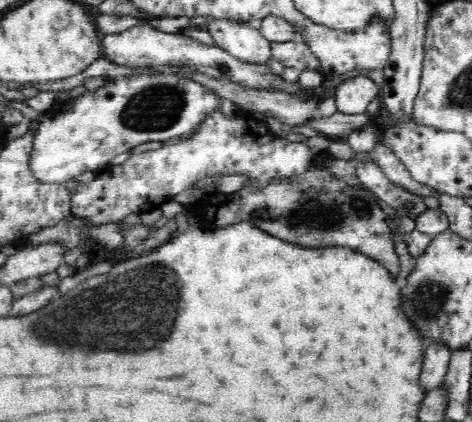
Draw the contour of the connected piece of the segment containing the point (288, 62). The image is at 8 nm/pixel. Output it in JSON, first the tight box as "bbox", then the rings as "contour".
{"bbox":[272,42,322,72],"contour":[[[274,42],[272,44],[272,54],[284,66],[298,68],[300,72],[322,70],[320,58],[310,50],[310,46],[306,42]]]}

